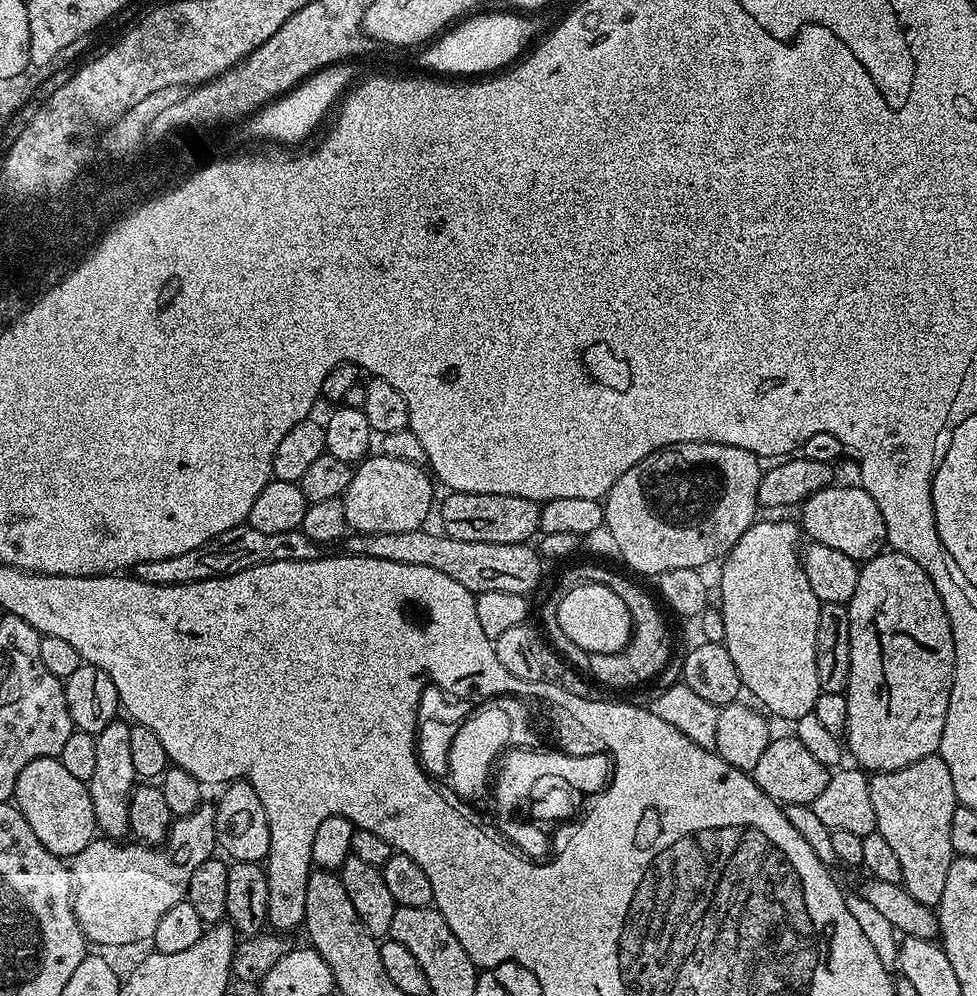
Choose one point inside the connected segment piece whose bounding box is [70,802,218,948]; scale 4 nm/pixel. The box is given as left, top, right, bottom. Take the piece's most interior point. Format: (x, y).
(119, 891)

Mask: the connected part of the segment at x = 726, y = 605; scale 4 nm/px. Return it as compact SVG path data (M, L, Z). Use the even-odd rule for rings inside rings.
M760 518L738 538L719 565L718 611L725 623L723 645L738 666L747 695L749 692L761 709L769 708L772 716L796 721L816 711L821 693L816 661L821 602L806 582L798 551L802 532L792 524Z

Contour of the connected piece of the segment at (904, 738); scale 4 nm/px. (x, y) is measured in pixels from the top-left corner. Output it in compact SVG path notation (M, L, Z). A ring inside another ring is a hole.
M891 550L881 551L880 555L863 561L858 574L858 586L854 586L854 598L846 605L850 618L850 674L846 689L846 748L857 765L865 773L893 772L902 770L902 766L910 766L927 756L937 755L942 742L942 730L946 726L946 710L950 702L950 690L952 689L952 675L954 674L954 634L950 630L950 622L946 610L942 606L942 598L930 582L926 570L914 562L914 558L906 558L906 554Z

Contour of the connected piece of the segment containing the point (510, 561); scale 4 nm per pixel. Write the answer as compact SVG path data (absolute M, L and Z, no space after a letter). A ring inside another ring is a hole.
M402 530L402 534L352 534L347 537L347 551L353 556L382 558L386 562L402 562L406 566L430 566L442 570L454 582L462 582L474 594L486 590L510 590L510 594L532 594L540 584L542 557L531 543L491 544L462 542L439 531Z

